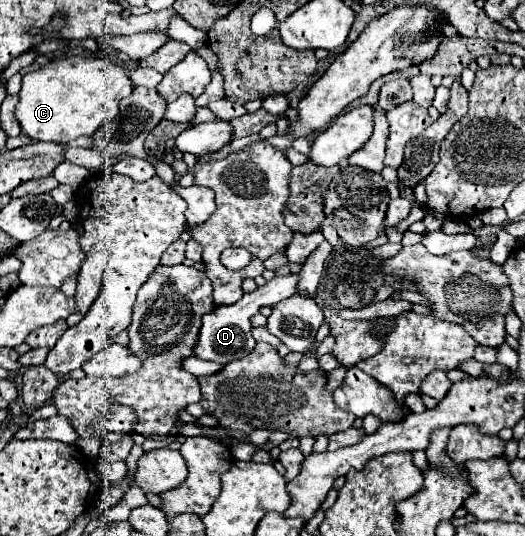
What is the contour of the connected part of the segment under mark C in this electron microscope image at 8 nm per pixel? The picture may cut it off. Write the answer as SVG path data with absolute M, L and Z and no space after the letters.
M64 57L54 59L40 71L22 77L16 119L22 133L32 141L70 143L78 137L94 135L102 125L118 115L118 103L132 95L132 81L126 69L104 57Z

